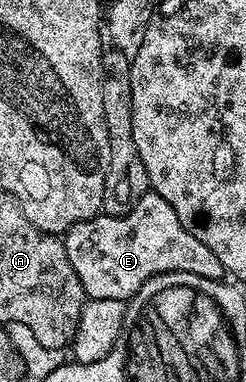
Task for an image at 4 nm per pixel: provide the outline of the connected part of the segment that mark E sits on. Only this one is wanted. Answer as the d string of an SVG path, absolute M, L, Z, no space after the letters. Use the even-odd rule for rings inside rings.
M148 191L122 215L100 215L77 223L67 230L62 243L69 255L69 263L73 263L73 271L77 271L77 279L81 279L84 294L93 301L117 299L126 303L147 284L149 278L159 273L188 273L214 281L220 280L225 273L221 259L217 259L217 255L213 255L213 251L209 251L209 247L205 247L197 235L185 231L181 219L177 219L177 211L173 211L173 207L169 207L169 203L165 203L165 199L154 191Z

